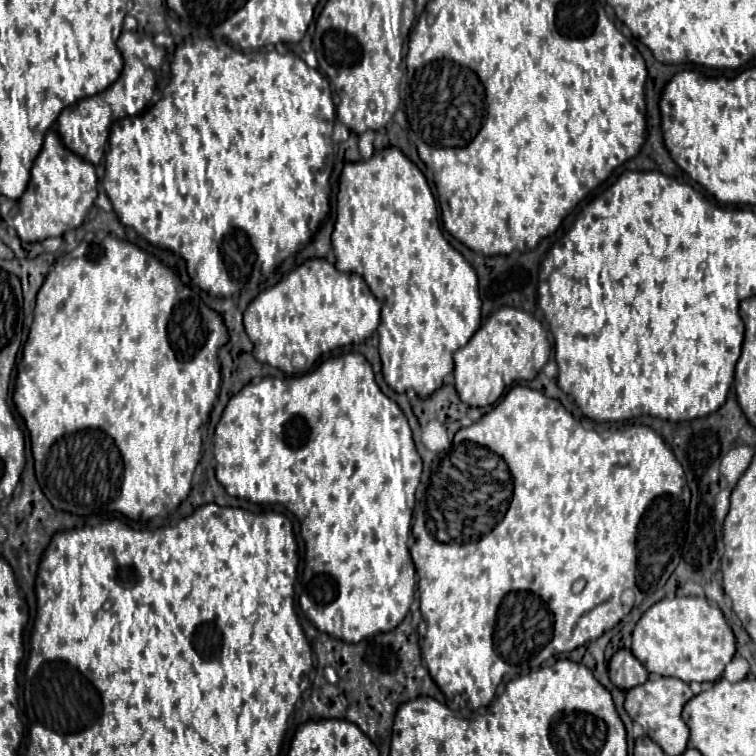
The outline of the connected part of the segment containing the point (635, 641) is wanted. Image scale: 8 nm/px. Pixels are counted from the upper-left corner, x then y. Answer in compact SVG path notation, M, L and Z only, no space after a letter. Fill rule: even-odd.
M676 596L676 598L664 598L644 612L644 616L638 620L638 624L632 632L632 652L634 652L634 656L638 656L638 660L642 660L642 664L646 666L646 670L650 674L674 676L688 684L690 682L702 684L702 682L720 680L724 668L736 656L736 640L734 640L732 628L728 626L724 614L720 612L720 608L710 606L706 602L706 598Z

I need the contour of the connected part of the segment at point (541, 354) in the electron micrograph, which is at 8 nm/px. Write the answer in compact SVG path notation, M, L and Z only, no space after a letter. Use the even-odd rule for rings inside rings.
M516 308L496 310L470 342L454 354L456 390L468 406L492 406L514 382L534 380L546 366L552 352L546 328L530 314Z

